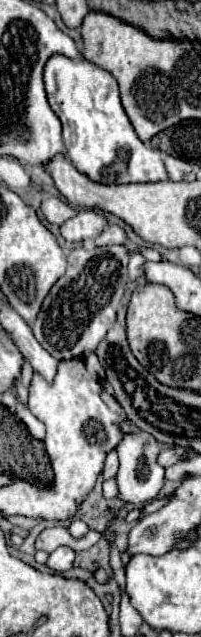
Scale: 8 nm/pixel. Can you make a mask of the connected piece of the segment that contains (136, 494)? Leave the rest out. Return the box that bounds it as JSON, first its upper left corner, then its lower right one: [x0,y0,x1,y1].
[116,421,164,503]

